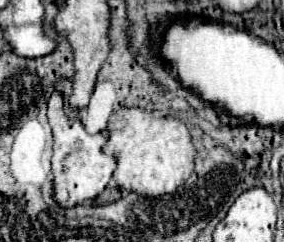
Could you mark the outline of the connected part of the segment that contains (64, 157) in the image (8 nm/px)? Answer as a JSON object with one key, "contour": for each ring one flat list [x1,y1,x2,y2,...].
{"contour":[[55,90,49,98,49,124,53,128,53,178,55,178,55,200,61,206,75,206,83,204,85,200,93,200,97,194,105,190,109,180,113,178,113,172,117,168,117,160,113,156,103,154,103,144,109,138,107,130,89,134,79,118,69,118,63,112,63,94]]}

